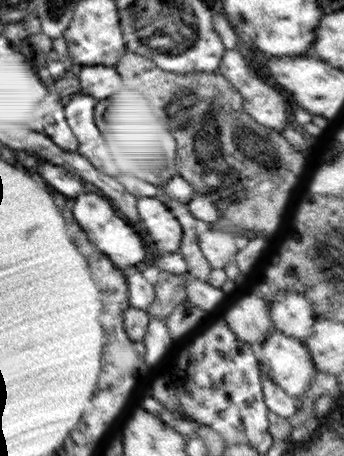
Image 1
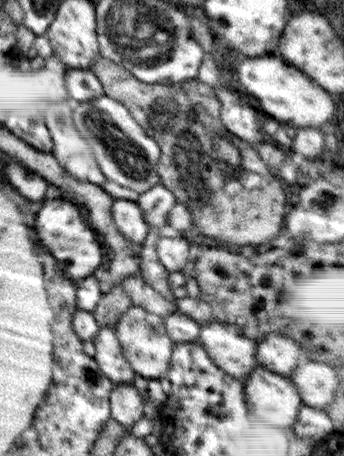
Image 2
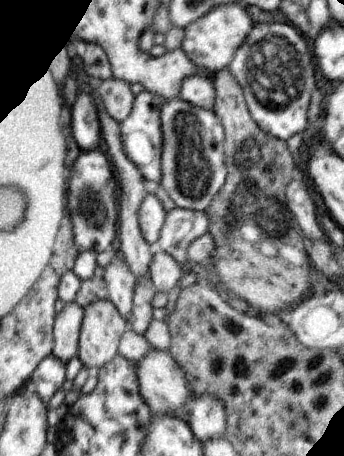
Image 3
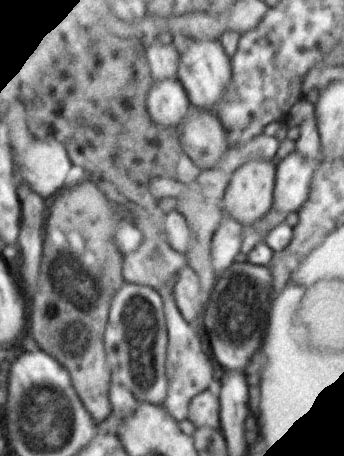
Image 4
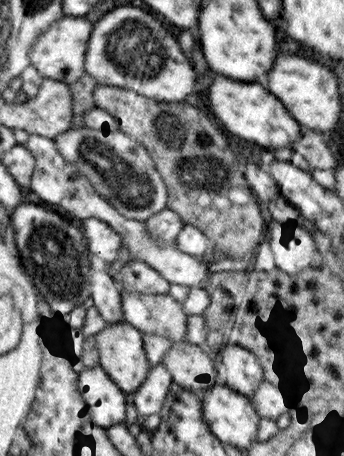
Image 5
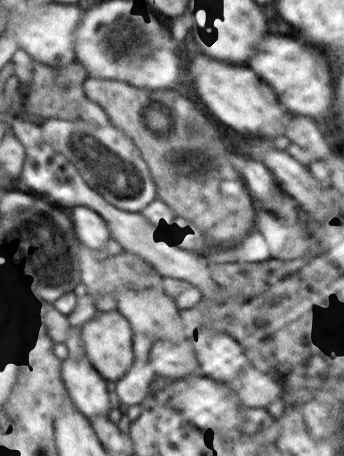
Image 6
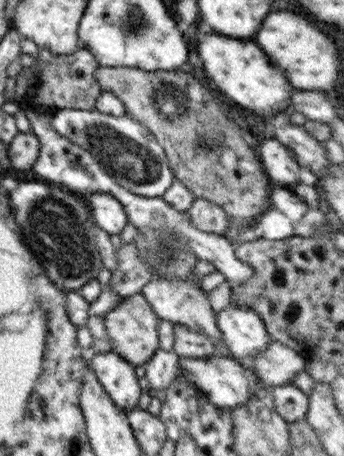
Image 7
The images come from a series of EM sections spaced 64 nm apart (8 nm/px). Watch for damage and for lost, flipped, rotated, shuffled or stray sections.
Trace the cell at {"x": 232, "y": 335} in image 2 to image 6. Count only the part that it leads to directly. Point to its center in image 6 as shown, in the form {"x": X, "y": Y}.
{"x": 172, "y": 360}

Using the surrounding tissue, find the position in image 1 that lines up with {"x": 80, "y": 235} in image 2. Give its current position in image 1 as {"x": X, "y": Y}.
{"x": 116, "y": 229}

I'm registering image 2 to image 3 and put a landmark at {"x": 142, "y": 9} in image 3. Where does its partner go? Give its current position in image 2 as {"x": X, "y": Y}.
{"x": 0, "y": 32}

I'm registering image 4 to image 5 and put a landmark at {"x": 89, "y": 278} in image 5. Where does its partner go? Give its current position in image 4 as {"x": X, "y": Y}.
{"x": 224, "y": 274}

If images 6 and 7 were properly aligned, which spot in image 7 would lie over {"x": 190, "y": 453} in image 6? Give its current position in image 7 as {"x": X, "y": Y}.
{"x": 222, "y": 434}

